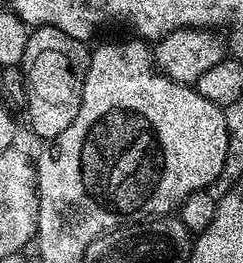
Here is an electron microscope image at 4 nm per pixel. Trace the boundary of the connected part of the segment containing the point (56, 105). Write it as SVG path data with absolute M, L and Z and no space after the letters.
M36 27L29 32L27 37L27 44L24 45L24 55L20 64L21 79L24 84L24 100L26 99L26 115L30 118L30 127L42 139L50 139L50 141L57 140L60 133L64 133L64 129L68 129L68 125L72 125L72 121L76 121L76 113L80 113L80 101L84 93L84 81L88 73L88 65L90 64L91 48L87 46L83 40L72 37L68 33L64 33L55 27Z

